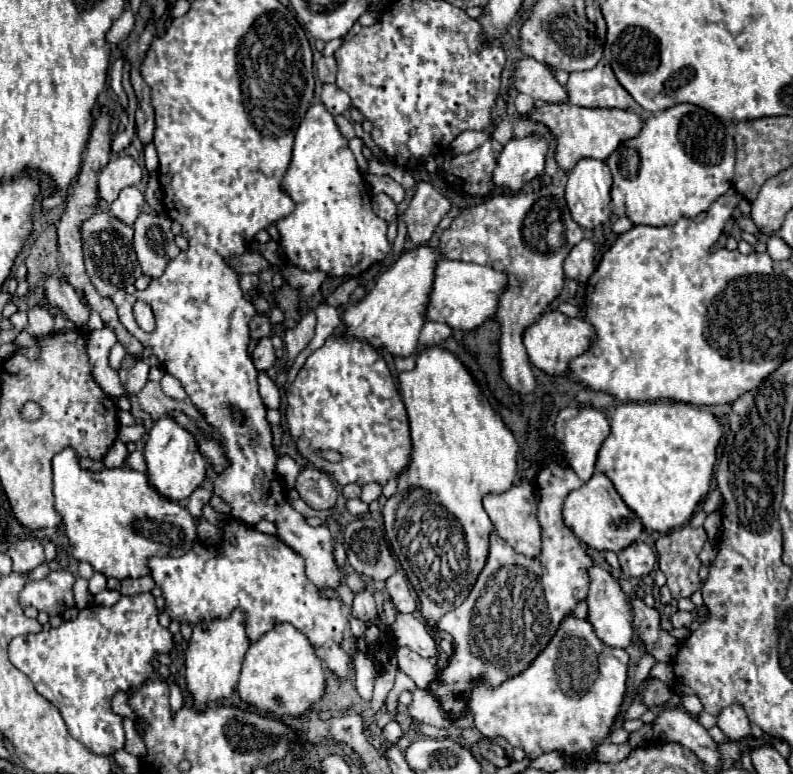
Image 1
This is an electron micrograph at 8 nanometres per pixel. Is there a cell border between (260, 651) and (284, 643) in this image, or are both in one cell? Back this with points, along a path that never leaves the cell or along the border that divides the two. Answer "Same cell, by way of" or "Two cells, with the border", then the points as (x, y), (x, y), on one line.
Same cell, by way of (271, 640)

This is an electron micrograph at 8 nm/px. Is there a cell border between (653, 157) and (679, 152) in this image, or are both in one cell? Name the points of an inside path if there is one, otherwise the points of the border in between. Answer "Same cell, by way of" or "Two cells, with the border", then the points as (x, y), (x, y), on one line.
Same cell, by way of (666, 152)

